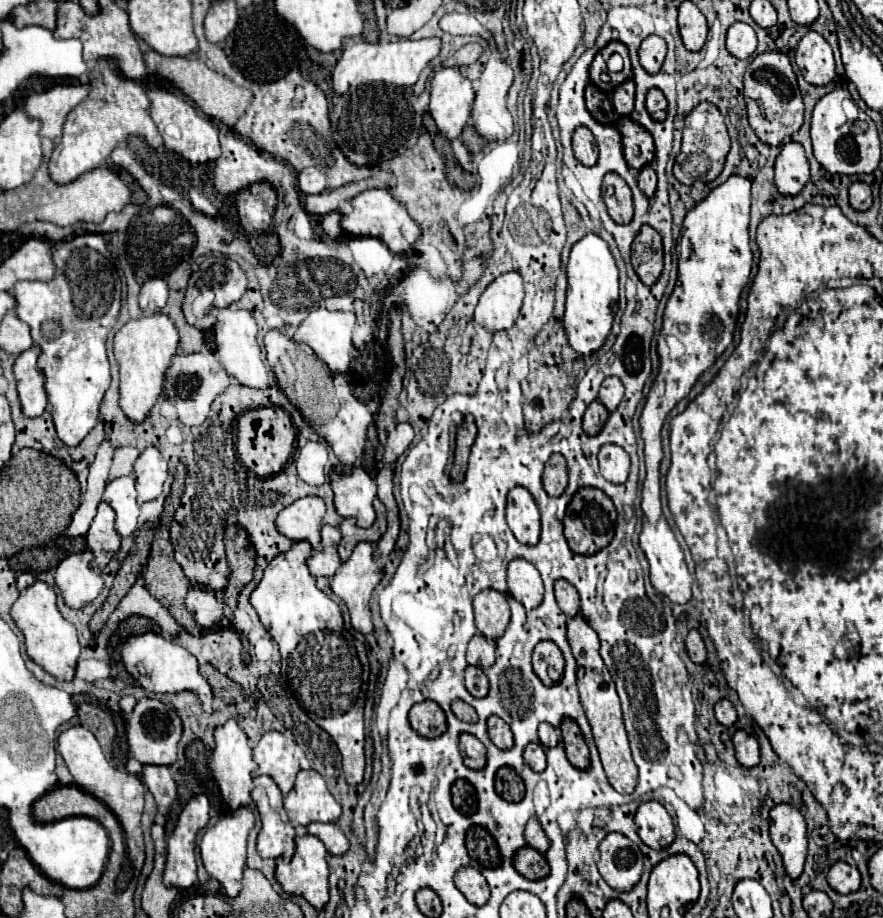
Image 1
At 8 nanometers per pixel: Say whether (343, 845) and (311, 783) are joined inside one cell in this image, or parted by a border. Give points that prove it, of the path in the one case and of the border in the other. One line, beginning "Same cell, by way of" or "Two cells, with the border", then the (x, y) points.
Two cells, with the border (306, 827), (308, 827), (308, 825), (311, 825), (313, 822), (337, 822)

